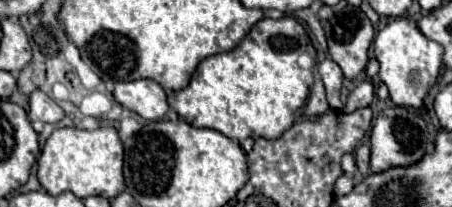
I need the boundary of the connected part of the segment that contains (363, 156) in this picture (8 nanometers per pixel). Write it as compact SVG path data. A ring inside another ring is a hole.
M361 144L355 148L355 162L357 162L357 170L365 176L369 174L369 146Z

